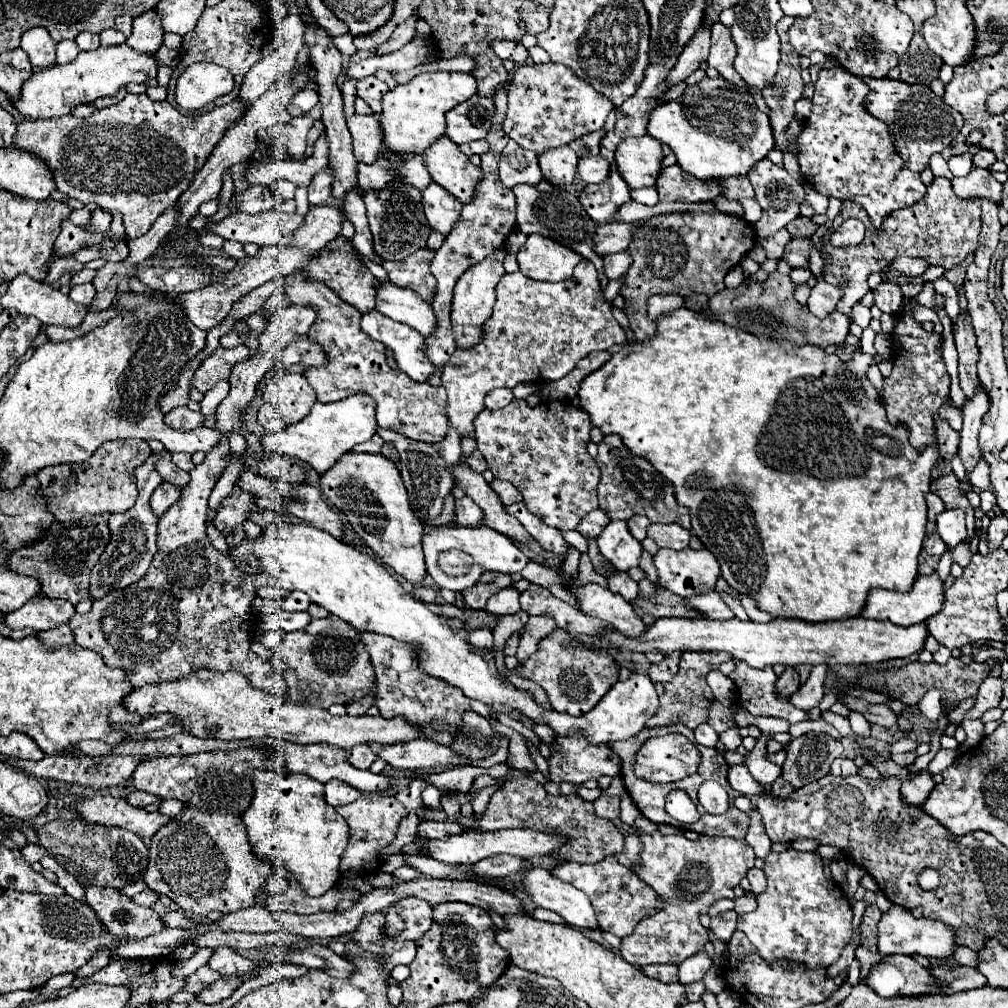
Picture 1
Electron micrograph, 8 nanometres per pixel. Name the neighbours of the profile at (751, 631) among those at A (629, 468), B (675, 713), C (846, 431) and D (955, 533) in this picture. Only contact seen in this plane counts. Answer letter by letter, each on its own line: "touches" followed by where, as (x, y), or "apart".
A: apart
B: touches (710, 650)
C: touches (815, 621)
D: apart

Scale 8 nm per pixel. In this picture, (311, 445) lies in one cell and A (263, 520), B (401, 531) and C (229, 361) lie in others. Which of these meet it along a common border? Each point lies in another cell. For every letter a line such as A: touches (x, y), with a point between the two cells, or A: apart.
A: apart
B: touches (336, 462)
C: apart

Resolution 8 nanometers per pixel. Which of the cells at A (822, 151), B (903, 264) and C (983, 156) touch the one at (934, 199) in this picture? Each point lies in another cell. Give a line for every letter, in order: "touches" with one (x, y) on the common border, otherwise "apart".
A: touches (891, 213)
B: touches (910, 256)
C: apart

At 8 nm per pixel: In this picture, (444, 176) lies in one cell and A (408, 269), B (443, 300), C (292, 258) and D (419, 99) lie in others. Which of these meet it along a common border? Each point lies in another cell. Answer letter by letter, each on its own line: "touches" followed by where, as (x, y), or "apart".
A: apart
B: touches (476, 186)
C: apart
D: touches (432, 144)

